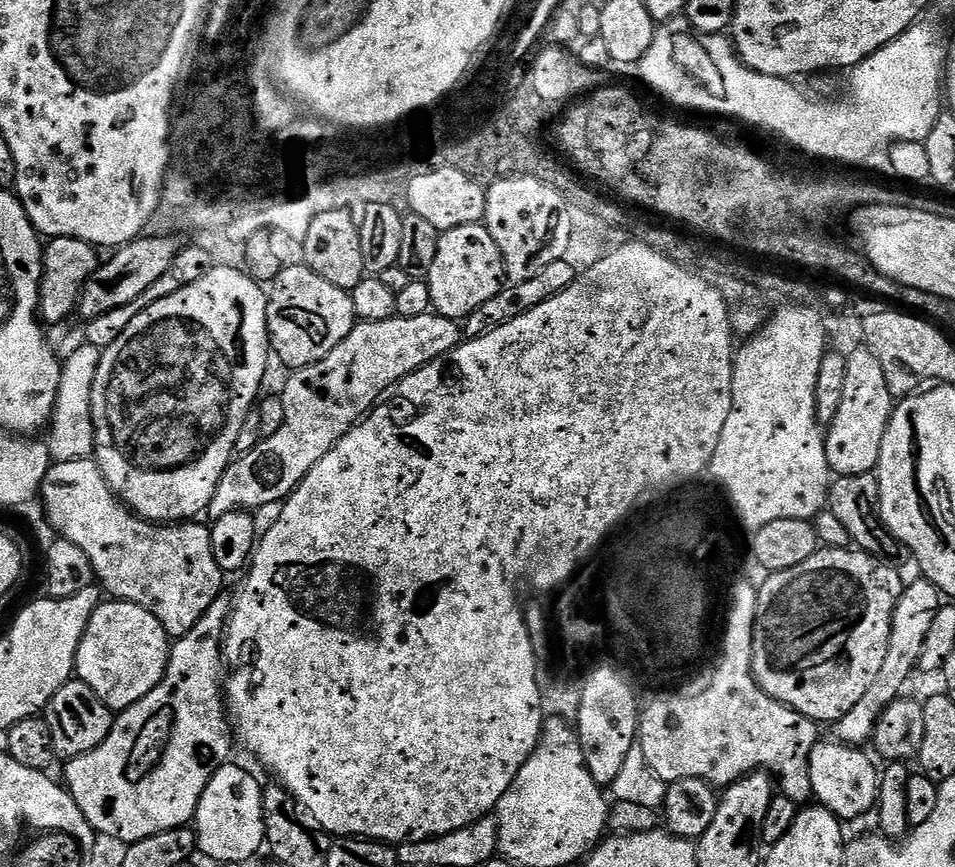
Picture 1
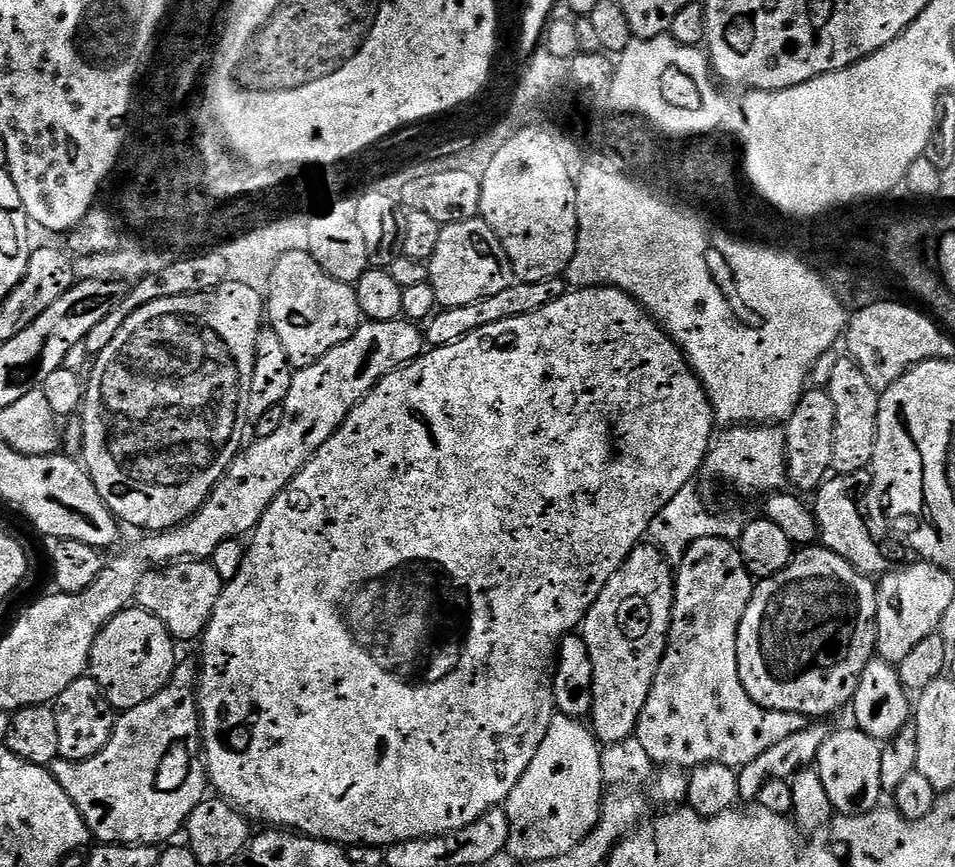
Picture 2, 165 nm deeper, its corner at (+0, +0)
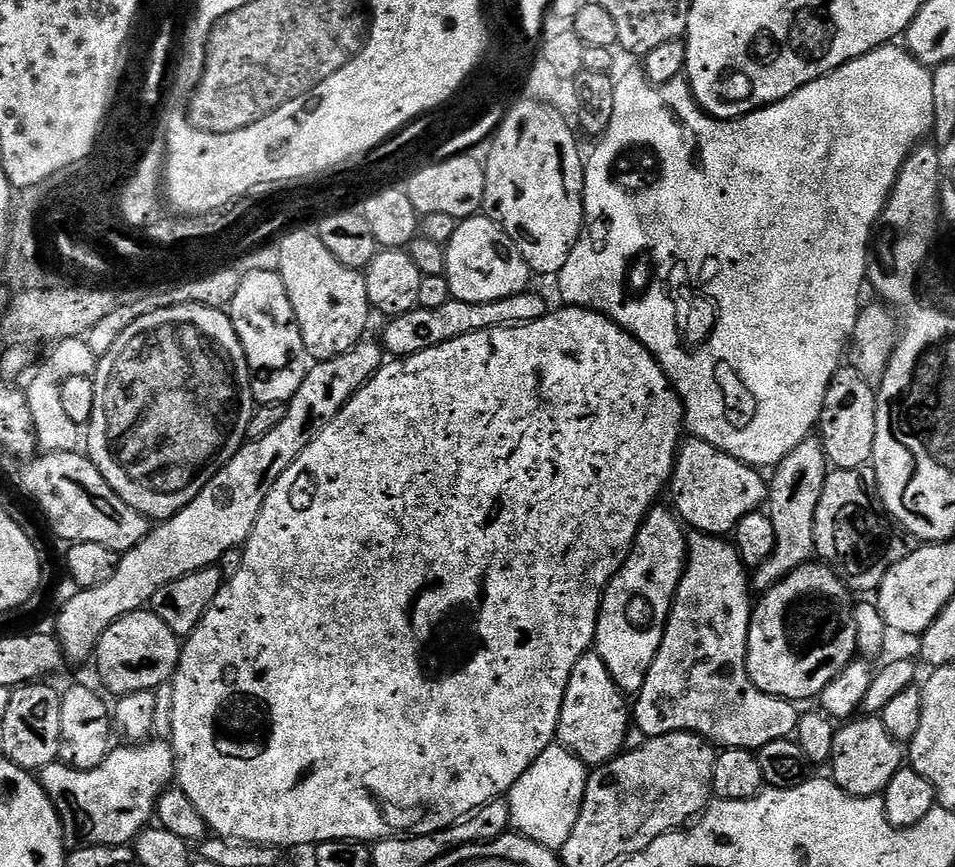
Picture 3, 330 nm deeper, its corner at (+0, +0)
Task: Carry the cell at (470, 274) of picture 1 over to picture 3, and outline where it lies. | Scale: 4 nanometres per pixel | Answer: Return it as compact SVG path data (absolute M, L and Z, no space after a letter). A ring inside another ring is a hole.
M477 214L457 223L454 238L446 246L446 270L444 276L450 282L452 299L481 304L482 302L498 302L502 298L510 298L519 292L529 291L531 280L534 280L532 267L522 258L515 242L491 220L489 216Z

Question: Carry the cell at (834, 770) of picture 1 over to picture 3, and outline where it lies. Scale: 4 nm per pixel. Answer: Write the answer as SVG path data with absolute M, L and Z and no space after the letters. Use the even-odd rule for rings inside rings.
M875 715L853 718L837 731L830 761L831 779L843 792L852 796L880 796L898 774L906 760L903 747L889 734L886 726Z

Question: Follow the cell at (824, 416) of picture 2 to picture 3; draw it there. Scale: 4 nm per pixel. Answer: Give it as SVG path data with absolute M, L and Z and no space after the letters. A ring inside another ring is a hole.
M809 438L803 440L771 473L766 511L770 522L774 522L774 554L770 554L770 558L766 558L766 562L751 573L750 584L757 593L767 592L782 582L782 578L813 559L816 551L814 514L818 514L818 501L822 498L822 486L826 486L829 471L823 443L819 439Z

